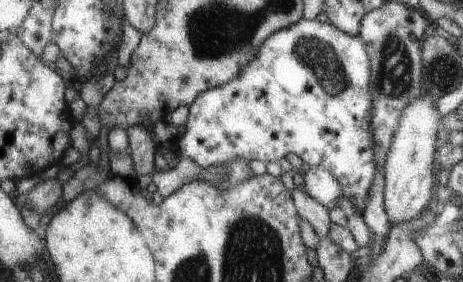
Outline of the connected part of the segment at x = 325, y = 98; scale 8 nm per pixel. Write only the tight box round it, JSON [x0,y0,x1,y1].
[177,18,382,214]

